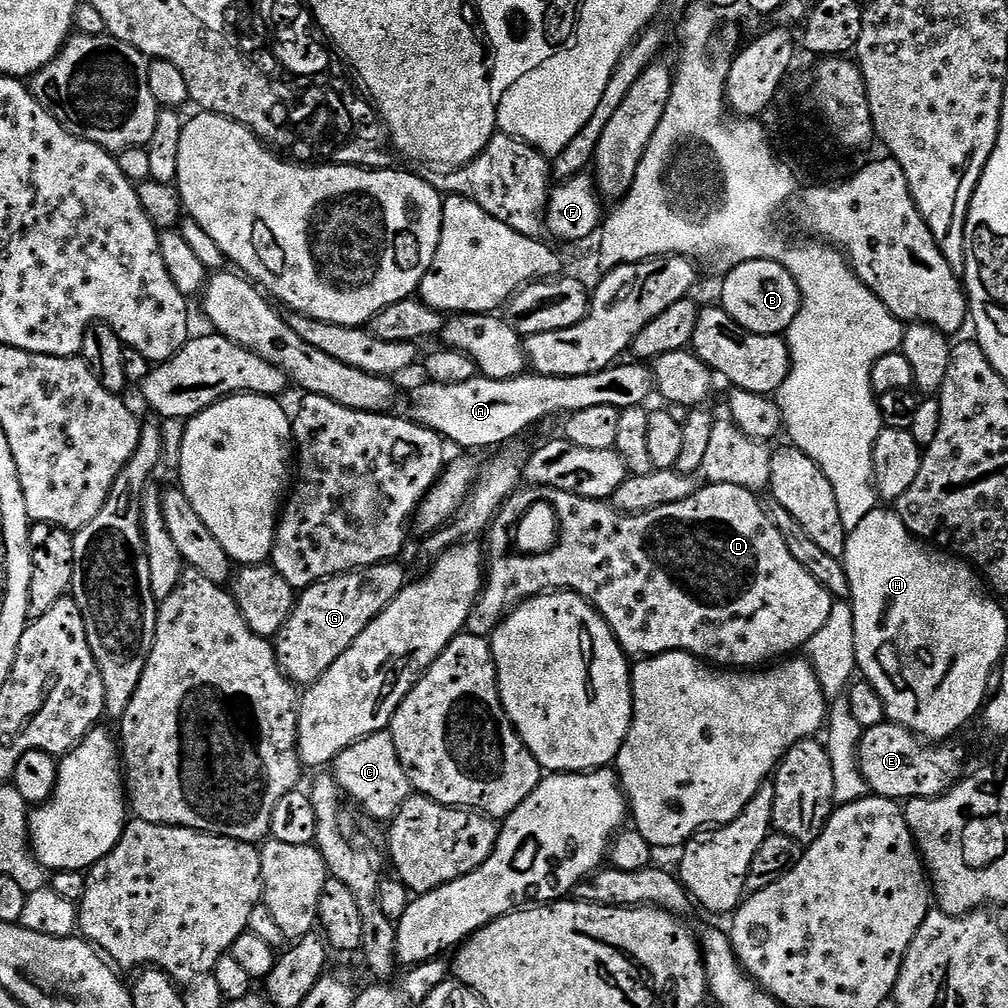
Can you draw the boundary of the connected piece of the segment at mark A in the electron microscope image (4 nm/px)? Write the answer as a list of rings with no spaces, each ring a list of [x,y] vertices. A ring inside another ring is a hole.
[[[617,362],[611,368],[585,376],[538,376],[525,374],[509,380],[495,380],[476,375],[470,382],[433,384],[424,382],[412,392],[411,419],[439,432],[445,441],[461,444],[461,449],[492,448],[504,444],[527,428],[535,426],[547,416],[556,416],[587,410],[589,406],[614,406],[629,408],[647,405],[656,392],[656,379],[651,367],[644,362],[624,364]]]

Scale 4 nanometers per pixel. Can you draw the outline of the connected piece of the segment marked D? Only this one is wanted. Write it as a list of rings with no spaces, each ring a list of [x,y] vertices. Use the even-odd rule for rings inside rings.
[[[705,483],[697,487],[696,493],[682,502],[674,502],[670,506],[658,506],[658,510],[643,512],[637,516],[627,516],[625,512],[618,512],[611,503],[603,500],[583,500],[578,494],[570,494],[566,490],[553,488],[527,489],[529,501],[538,504],[548,504],[556,512],[560,520],[560,534],[558,542],[552,547],[551,552],[523,555],[515,550],[509,552],[491,553],[490,563],[486,568],[486,581],[484,591],[476,599],[476,605],[470,610],[470,618],[466,625],[469,636],[491,637],[496,628],[511,615],[519,604],[526,600],[533,600],[535,596],[542,596],[545,592],[573,592],[583,600],[589,600],[600,611],[600,616],[608,623],[610,630],[616,635],[616,641],[624,655],[629,658],[647,658],[661,656],[667,652],[689,652],[697,660],[703,660],[712,666],[723,666],[728,670],[752,670],[757,666],[767,665],[777,658],[796,654],[810,642],[814,634],[825,625],[830,616],[834,598],[822,586],[818,586],[818,578],[810,574],[790,554],[786,542],[782,542],[782,534],[774,526],[769,509],[760,505],[761,497],[755,492],[748,492],[742,486]]]

